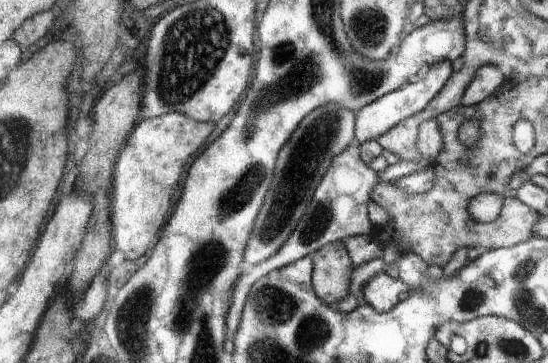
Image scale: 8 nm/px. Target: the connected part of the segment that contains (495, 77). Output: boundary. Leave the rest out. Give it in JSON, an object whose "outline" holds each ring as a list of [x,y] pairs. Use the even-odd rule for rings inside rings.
{"outline":[[[494,65],[481,66],[466,87],[460,99],[460,105],[467,107],[486,100],[502,84],[503,80],[504,74],[500,67]]]}

